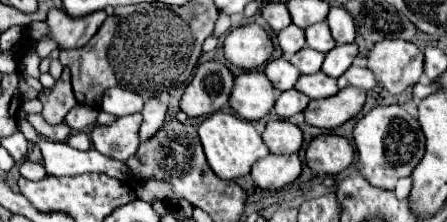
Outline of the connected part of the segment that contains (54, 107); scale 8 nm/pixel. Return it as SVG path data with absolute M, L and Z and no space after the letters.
M67 68L63 70L61 78L51 90L43 90L39 94L39 100L43 102L43 118L49 124L61 124L65 120L71 108L77 106L77 100L71 90L71 76Z

